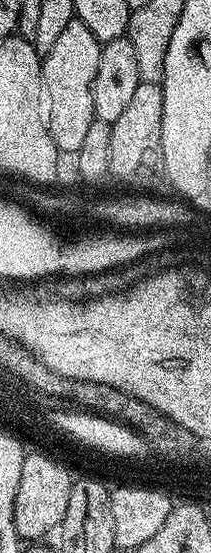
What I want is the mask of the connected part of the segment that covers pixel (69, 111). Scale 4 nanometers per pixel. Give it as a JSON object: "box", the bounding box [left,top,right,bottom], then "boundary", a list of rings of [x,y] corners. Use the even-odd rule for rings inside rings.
{"box":[41,20,103,156],"boundary":[[[78,20],[71,22],[62,30],[61,36],[49,48],[47,54],[42,55],[41,65],[43,67],[43,96],[45,99],[45,117],[47,119],[47,131],[53,140],[53,144],[64,155],[74,156],[78,154],[81,143],[85,140],[85,135],[89,132],[89,124],[97,121],[95,109],[93,108],[93,80],[97,76],[97,62],[101,60],[103,47]]]}

